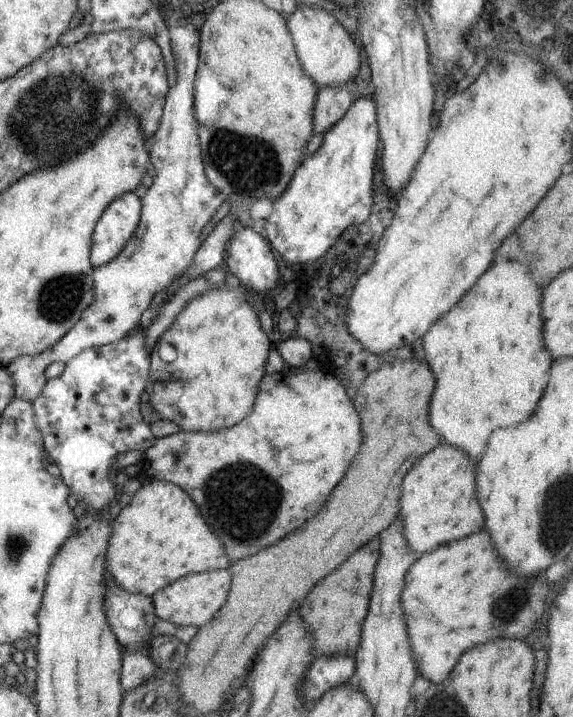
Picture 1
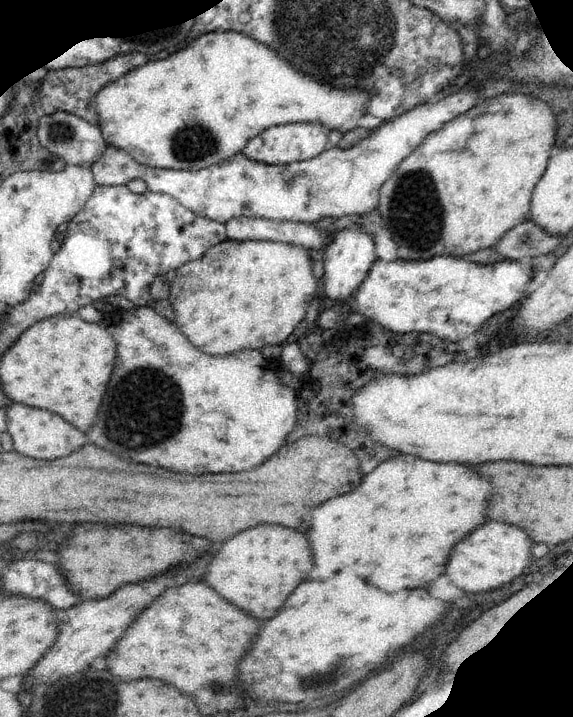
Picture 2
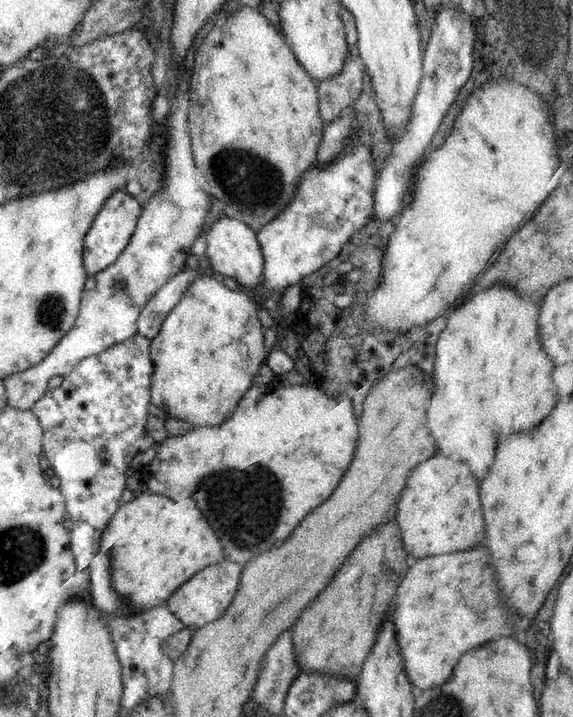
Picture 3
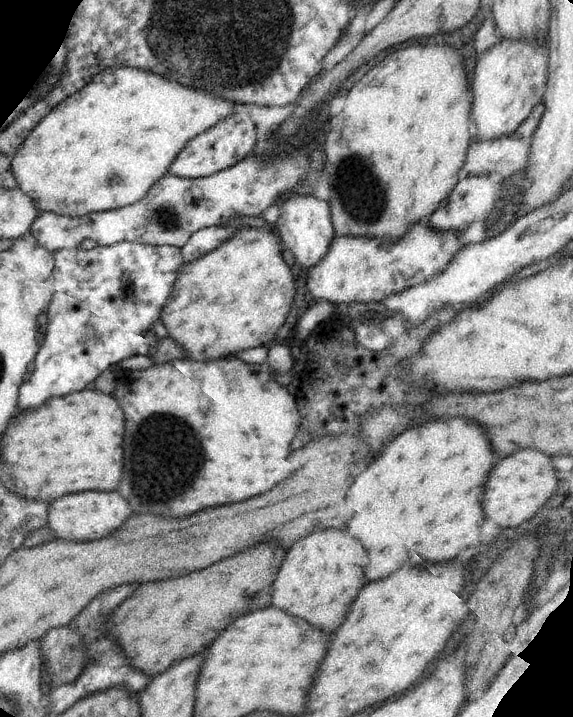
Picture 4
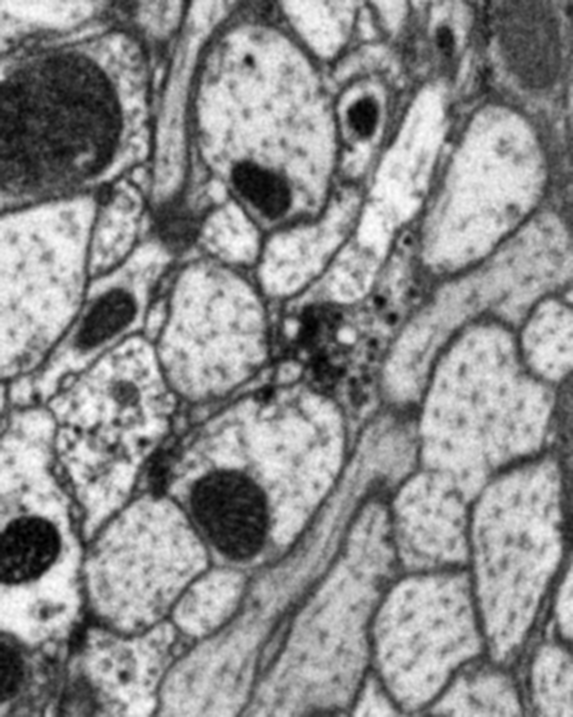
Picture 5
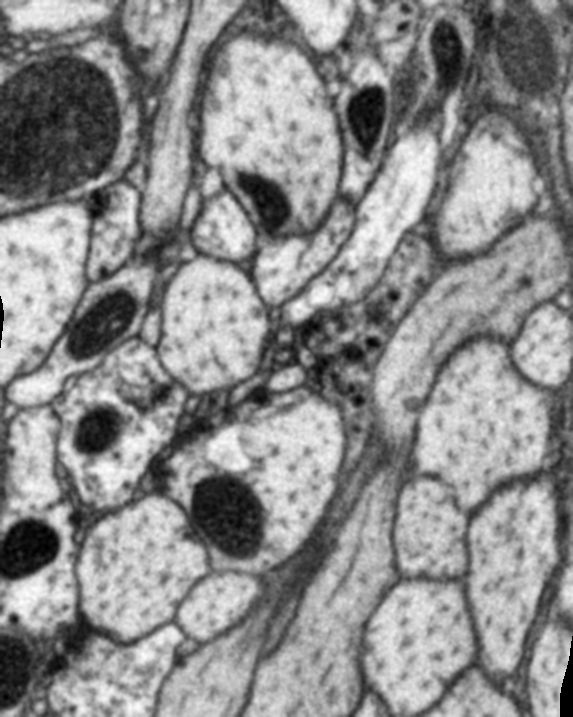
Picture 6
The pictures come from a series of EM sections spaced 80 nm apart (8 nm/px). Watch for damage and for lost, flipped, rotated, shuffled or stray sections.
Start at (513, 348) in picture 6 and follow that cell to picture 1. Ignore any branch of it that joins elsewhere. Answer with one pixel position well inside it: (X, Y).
(572, 308)

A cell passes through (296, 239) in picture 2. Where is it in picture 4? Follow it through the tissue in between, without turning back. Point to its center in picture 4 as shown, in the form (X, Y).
(209, 239)

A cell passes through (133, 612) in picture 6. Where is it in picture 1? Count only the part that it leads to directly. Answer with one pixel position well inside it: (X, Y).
(157, 536)

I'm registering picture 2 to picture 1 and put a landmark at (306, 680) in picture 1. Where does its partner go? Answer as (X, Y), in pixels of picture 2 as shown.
(43, 570)

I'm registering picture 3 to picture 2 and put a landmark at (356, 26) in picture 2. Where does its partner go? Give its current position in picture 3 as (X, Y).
(59, 106)

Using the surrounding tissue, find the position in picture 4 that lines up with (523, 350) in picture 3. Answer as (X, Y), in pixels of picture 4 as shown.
(472, 483)

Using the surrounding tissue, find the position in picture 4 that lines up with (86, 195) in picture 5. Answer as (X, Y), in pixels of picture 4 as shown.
(209, 105)

